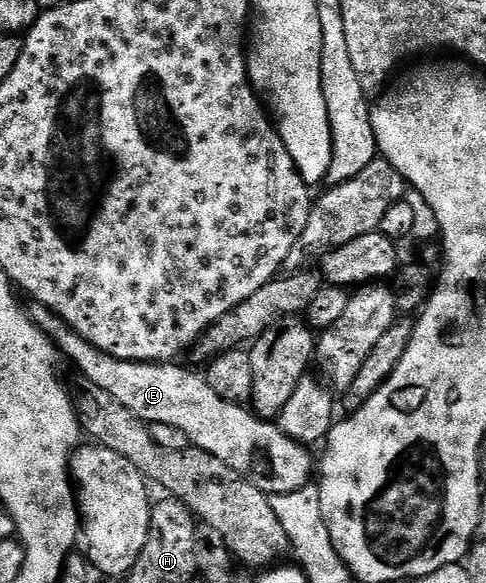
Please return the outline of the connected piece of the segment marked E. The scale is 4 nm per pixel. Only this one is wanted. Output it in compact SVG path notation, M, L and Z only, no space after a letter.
M32 303L29 315L31 321L49 337L60 353L66 359L68 356L75 363L76 369L74 371L78 375L89 378L89 382L93 382L93 386L101 386L101 390L107 391L112 398L117 398L117 402L121 402L121 406L133 410L133 414L137 414L137 418L141 418L149 426L152 424L177 426L177 430L181 430L181 434L185 434L188 445L213 454L213 458L221 458L221 462L225 462L225 466L229 466L229 470L237 470L237 474L241 474L246 480L253 482L253 486L257 486L257 490L266 492L270 497L293 494L295 490L301 490L312 483L311 471L314 468L316 471L317 464L316 461L315 464L311 461L311 456L307 453L310 452L308 445L299 444L293 438L289 438L279 428L278 423L263 420L256 416L250 407L225 402L225 398L219 397L213 391L213 386L209 386L206 375L199 373L198 376L197 373L182 368L182 363L179 362L146 364L145 362L125 362L121 358L113 358L109 354L97 350L97 346L85 342L85 338L81 338L81 334L72 330L60 316L53 314L40 304Z

